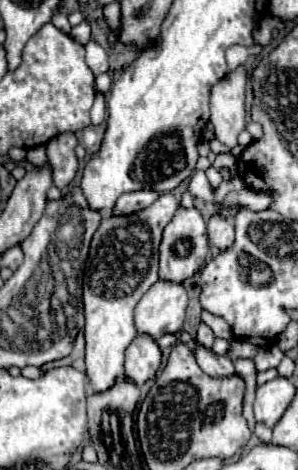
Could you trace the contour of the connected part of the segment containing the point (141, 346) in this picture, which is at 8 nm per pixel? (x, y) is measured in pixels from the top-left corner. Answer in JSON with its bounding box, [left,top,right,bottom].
[124,334,162,384]

